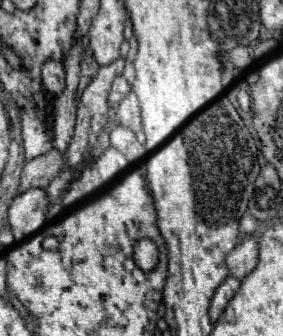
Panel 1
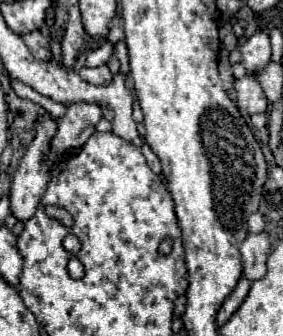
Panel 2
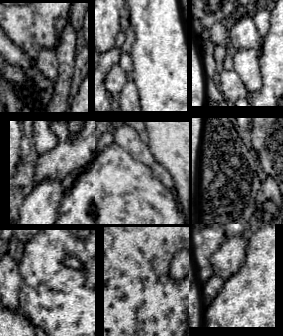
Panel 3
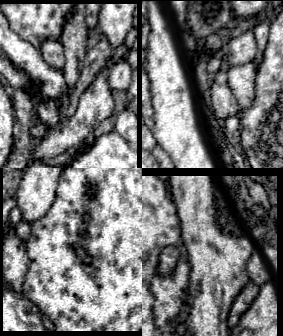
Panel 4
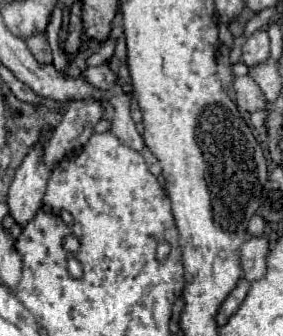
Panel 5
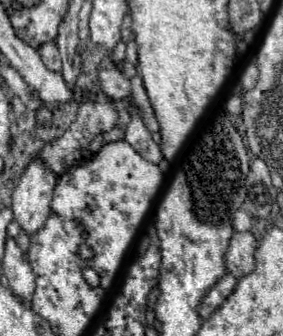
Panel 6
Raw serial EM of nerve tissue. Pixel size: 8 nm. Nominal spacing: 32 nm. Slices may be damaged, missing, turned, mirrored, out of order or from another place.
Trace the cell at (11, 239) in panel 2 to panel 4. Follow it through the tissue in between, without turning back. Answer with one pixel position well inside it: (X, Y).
(16, 263)

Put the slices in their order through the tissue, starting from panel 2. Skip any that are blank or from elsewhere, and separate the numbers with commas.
2, 5, 6, 4, 3, 1

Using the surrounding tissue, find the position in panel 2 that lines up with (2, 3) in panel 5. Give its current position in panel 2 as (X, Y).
(2, 3)

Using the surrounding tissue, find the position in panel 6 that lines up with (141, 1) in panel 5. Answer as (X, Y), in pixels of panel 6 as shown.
(153, 8)

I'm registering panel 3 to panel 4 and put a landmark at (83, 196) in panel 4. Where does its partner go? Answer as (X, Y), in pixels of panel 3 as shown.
(90, 215)

